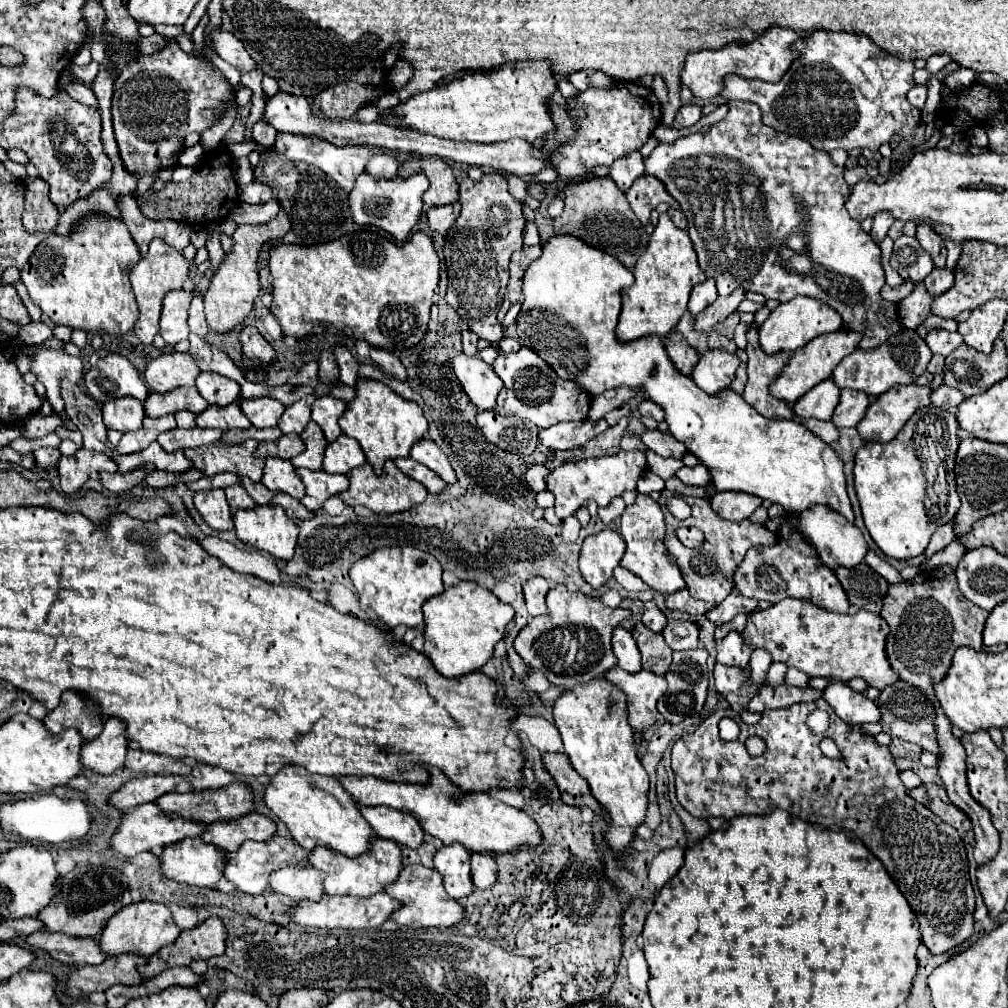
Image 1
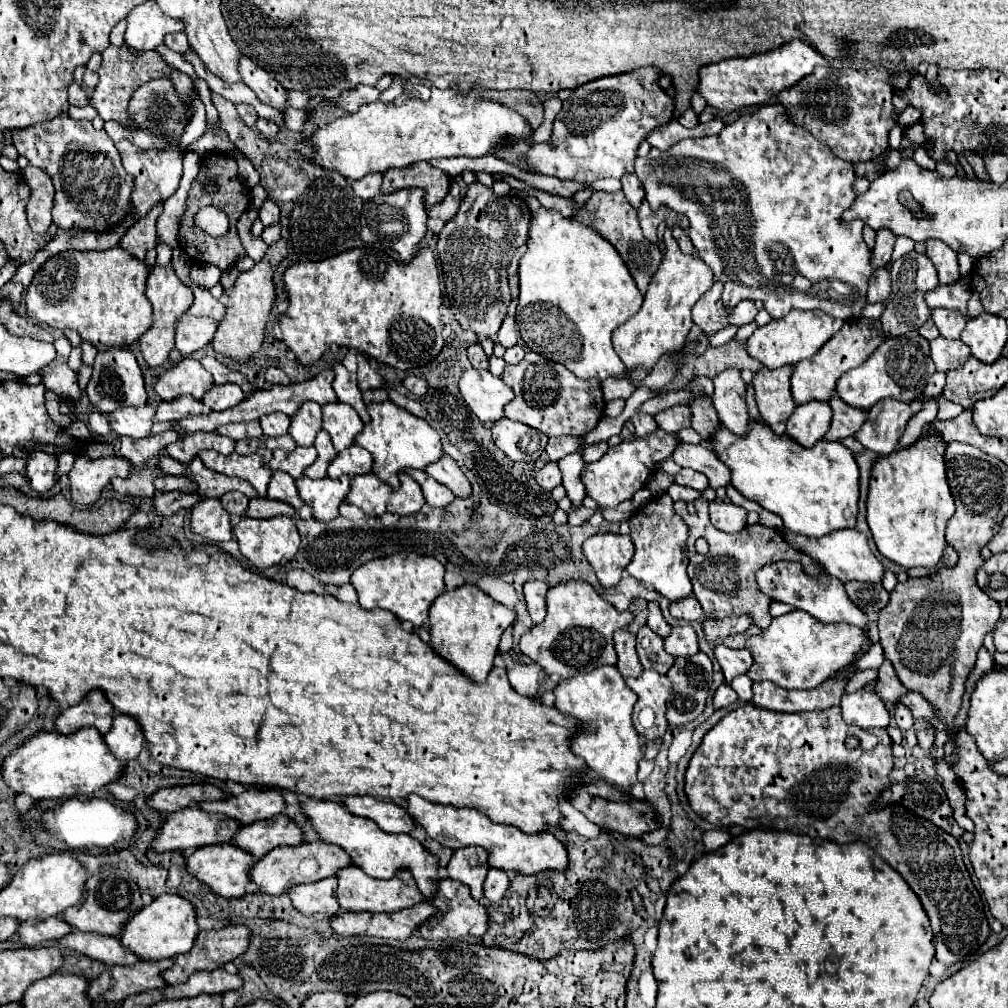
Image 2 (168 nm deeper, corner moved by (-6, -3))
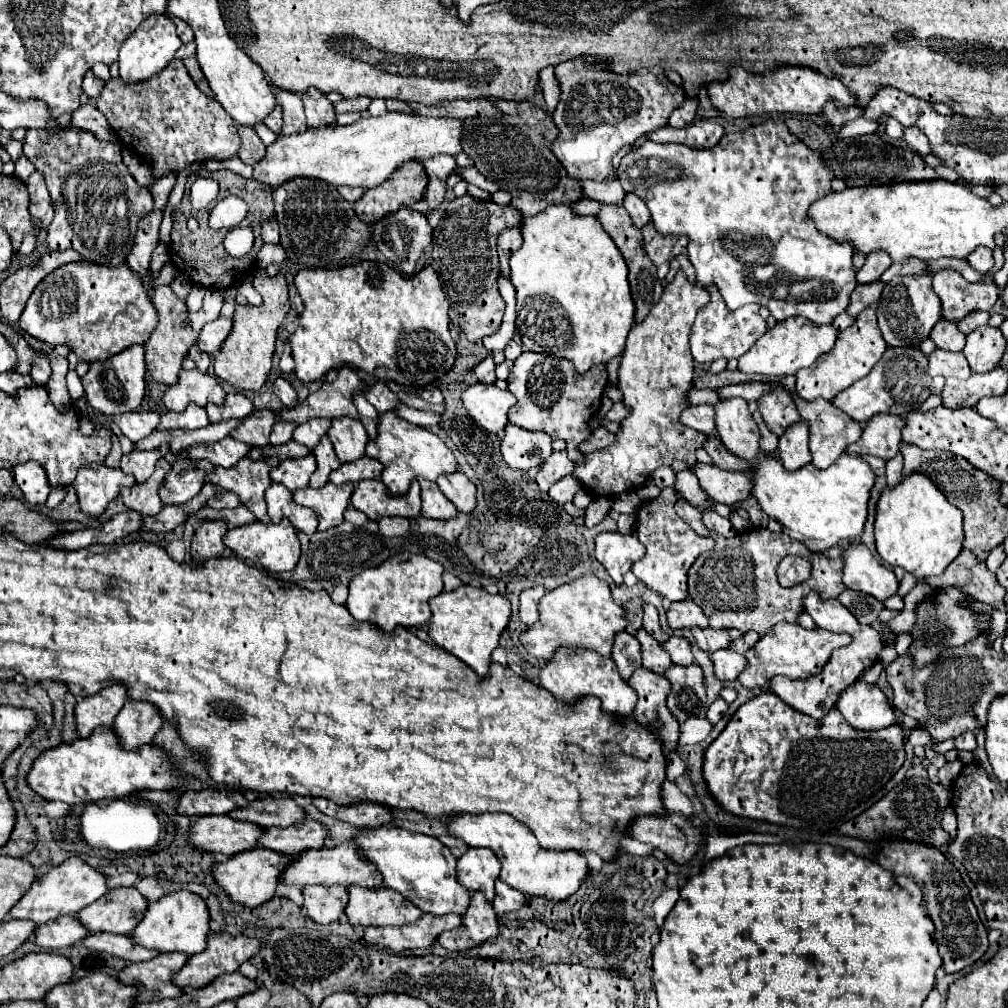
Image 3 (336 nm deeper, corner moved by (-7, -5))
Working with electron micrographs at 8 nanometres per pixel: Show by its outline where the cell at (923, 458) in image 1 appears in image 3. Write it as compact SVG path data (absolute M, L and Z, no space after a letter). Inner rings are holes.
M903 474L897 486L881 492L875 514L875 540L879 556L889 566L901 566L919 580L939 576L963 548L961 512L947 502L927 474Z

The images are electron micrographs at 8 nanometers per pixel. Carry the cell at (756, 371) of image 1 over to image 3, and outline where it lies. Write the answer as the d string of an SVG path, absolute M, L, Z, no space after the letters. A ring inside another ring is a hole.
M781 384L767 390L757 402L759 402L759 412L761 412L767 428L775 436L783 436L787 426L801 420L801 414L795 408L791 390L781 386Z

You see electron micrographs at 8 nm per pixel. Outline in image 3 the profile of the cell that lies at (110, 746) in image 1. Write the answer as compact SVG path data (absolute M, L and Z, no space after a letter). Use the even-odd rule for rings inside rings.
M125 702L121 714L115 718L113 732L123 746L123 750L137 750L143 744L149 744L157 730L161 728L163 718L155 706L147 702Z

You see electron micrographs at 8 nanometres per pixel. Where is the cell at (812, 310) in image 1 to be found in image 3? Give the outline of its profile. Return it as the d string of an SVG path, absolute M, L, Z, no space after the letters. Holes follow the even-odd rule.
M795 316L787 318L783 322L777 322L773 328L769 328L741 358L739 358L739 370L749 372L749 374L767 374L767 376L787 376L795 374L801 368L813 366L813 362L829 352L835 346L837 340L837 330L827 324L819 326L811 322L809 318Z

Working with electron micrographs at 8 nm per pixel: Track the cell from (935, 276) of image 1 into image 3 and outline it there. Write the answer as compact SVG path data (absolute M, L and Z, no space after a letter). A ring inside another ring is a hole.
M969 312L965 318L961 318L957 322L957 326L963 334L969 334L969 332L973 332L975 328L979 328L987 322L989 322L989 312Z

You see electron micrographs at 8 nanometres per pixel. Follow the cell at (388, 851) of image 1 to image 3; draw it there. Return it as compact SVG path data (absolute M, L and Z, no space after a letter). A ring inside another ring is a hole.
M349 886L349 904L345 908L345 914L349 918L349 924L357 926L401 926L415 922L423 912L403 898L399 892L391 888L365 888L365 886Z

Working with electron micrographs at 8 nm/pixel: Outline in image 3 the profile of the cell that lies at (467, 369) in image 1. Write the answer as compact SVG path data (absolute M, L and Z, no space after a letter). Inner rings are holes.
M477 382L469 386L461 400L471 418L487 432L501 432L507 426L507 410L515 404L515 396L509 390L499 390L495 384Z

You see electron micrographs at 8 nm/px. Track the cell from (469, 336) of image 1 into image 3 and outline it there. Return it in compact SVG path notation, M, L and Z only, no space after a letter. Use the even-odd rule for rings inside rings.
M489 354L485 360L481 360L475 368L473 368L477 380L485 382L485 384L493 384L495 382L495 362L493 362L493 356Z

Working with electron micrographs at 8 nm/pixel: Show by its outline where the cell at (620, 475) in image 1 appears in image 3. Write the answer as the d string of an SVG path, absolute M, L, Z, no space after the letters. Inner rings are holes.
M679 270L673 282L665 286L661 300L651 308L647 318L629 330L617 386L631 414L621 422L615 444L599 454L589 454L585 464L575 468L573 476L587 490L603 492L603 496L617 496L625 490L639 488L659 466L669 466L673 460L685 460L691 468L695 466L695 450L703 446L705 434L685 428L679 422L679 414L689 406L685 394L693 384L695 372L689 334L697 310L707 302L709 292L699 284L691 284L685 272Z

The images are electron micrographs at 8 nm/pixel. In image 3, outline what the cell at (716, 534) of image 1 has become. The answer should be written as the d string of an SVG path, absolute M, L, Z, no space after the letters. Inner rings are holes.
M683 498L677 500L675 510L699 536L711 536L715 540L715 548L701 554L689 570L689 596L697 606L701 606L701 610L709 618L709 626L715 630L737 628L743 634L755 630L763 636L783 620L797 624L797 614L803 610L801 600L809 590L781 588L777 582L777 566L785 556L793 554L793 550L795 556L807 556L809 562L813 562L813 574L817 580L819 594L823 594L825 598L837 598L845 590L841 582L839 558L829 560L825 556L817 556L815 552L807 550L803 544L787 538L787 534L783 532L775 534L769 532L767 528L747 528L745 532L733 538L725 538L717 532L707 530L701 520L703 512L695 510L695 506Z

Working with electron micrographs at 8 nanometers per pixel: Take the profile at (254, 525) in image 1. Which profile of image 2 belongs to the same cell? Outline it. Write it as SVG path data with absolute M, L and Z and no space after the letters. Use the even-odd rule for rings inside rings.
M242 516L238 520L238 524L234 526L232 534L234 534L244 558L250 560L256 568L272 568L278 564L286 564L294 558L294 554L300 548L300 534L290 516L274 516L268 520L256 520L256 518Z

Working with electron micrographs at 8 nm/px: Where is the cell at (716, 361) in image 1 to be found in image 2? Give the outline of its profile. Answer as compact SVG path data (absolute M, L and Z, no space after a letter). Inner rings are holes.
M726 370L726 372L720 372L716 378L714 378L714 396L712 396L712 404L718 412L718 418L722 422L722 426L726 426L732 434L736 436L746 436L748 434L748 408L746 408L746 384L740 376L738 370Z

